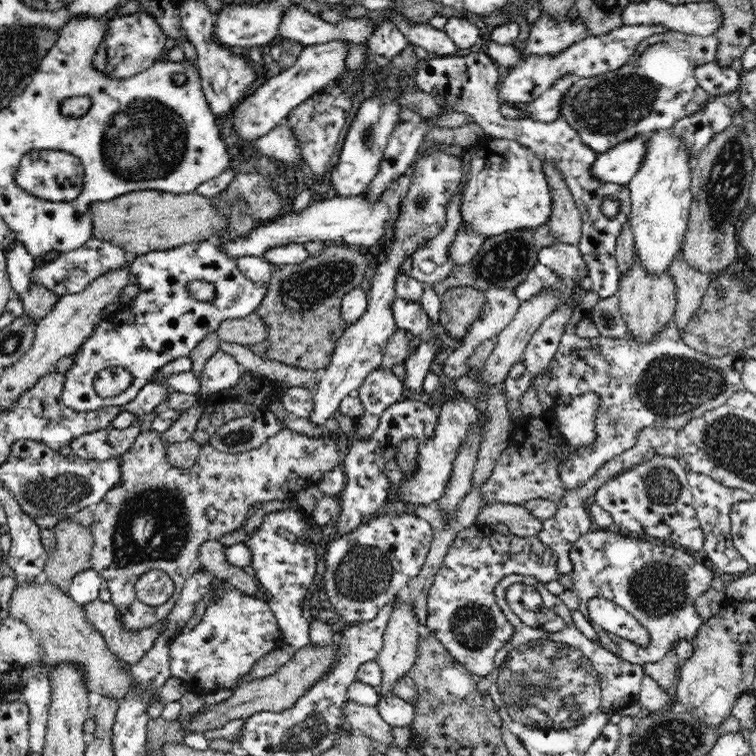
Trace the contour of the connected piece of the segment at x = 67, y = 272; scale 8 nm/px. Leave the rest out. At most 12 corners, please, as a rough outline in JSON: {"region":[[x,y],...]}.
{"region":[[93,237],[38,261],[31,282],[78,294],[132,255]]}

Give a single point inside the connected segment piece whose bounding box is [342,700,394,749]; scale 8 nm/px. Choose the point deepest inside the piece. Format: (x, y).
(366, 719)

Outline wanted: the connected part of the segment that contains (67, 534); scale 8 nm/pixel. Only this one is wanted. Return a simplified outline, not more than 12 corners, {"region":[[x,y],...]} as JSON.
{"region":[[70,516],[52,529],[48,582],[69,592],[74,576],[92,568],[91,527]]}

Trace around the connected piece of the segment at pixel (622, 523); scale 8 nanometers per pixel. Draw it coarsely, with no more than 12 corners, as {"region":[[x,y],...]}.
{"region":[[676,456],[609,478],[594,502],[613,528],[702,552]]}

